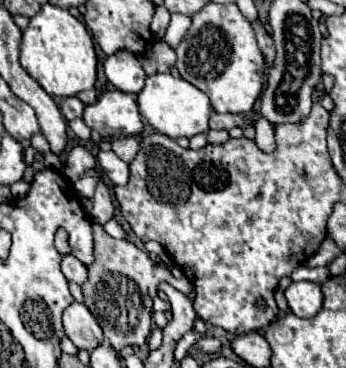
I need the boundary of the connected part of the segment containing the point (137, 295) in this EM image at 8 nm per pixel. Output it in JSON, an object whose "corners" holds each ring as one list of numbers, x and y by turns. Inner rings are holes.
{"corners":[[92,224,94,234,94,264,88,268,86,286,82,284,84,304,104,330,104,336,110,340,114,350,124,346,142,346,152,330,152,298,156,296,158,284,162,280,170,282,178,291,195,298,195,287,186,277,175,278,168,268,152,262,148,254,136,248,128,240,114,240,108,236,100,224],[146,274,146,276,144,276]]}

